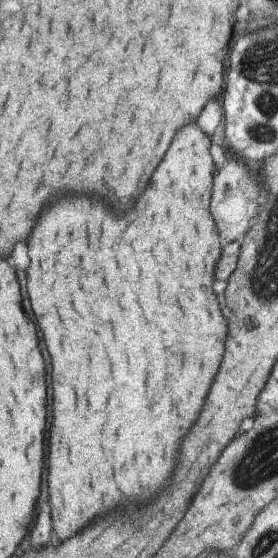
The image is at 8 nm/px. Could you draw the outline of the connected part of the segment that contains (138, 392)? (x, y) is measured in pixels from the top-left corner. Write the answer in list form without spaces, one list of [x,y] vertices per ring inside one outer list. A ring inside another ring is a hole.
[[[196,124],[184,126],[184,128],[174,136],[170,148],[166,150],[162,162],[158,164],[156,172],[152,174],[152,178],[150,178],[150,182],[148,182],[144,194],[138,198],[138,202],[136,202],[136,206],[132,208],[132,212],[124,214],[122,218],[116,218],[116,216],[112,216],[110,210],[108,210],[102,202],[98,202],[98,200],[88,200],[88,198],[62,198],[62,200],[50,204],[44,212],[40,212],[40,218],[36,220],[36,226],[34,226],[34,230],[32,230],[30,238],[28,238],[28,244],[26,244],[26,248],[28,248],[28,260],[30,260],[30,262],[28,262],[28,270],[26,270],[26,288],[28,288],[26,292],[28,292],[28,302],[30,302],[32,316],[34,316],[34,320],[36,320],[36,326],[38,326],[38,330],[40,330],[40,334],[42,334],[44,348],[50,352],[50,354],[48,354],[50,366],[56,368],[56,370],[50,370],[50,382],[52,382],[52,390],[54,390],[54,392],[52,392],[52,400],[54,400],[54,402],[52,402],[54,422],[50,424],[50,432],[48,432],[48,476],[46,476],[46,480],[48,480],[48,504],[50,504],[50,514],[52,514],[52,532],[54,532],[54,536],[56,536],[58,542],[68,540],[72,534],[76,534],[78,530],[82,530],[84,526],[88,526],[88,522],[92,522],[94,518],[100,518],[100,516],[102,516],[104,512],[108,512],[108,510],[114,510],[114,508],[124,510],[124,508],[138,506],[138,504],[144,504],[144,502],[152,500],[152,496],[170,480],[170,476],[172,476],[172,472],[174,472],[174,468],[176,468],[176,462],[178,462],[178,448],[180,448],[180,442],[182,442],[184,434],[188,434],[188,430],[190,430],[192,422],[196,420],[196,414],[200,412],[200,406],[202,406],[202,402],[204,402],[204,398],[206,398],[206,394],[208,394],[208,390],[202,388],[202,376],[204,376],[204,378],[210,378],[210,384],[212,384],[212,378],[214,378],[216,370],[218,370],[220,356],[222,356],[222,348],[224,348],[224,338],[226,338],[226,320],[222,322],[222,314],[220,314],[216,296],[214,296],[214,292],[212,292],[212,282],[214,282],[214,276],[212,276],[212,274],[214,274],[216,260],[218,260],[218,256],[220,256],[220,244],[218,244],[217,228],[215,227],[209,211],[209,198],[211,195],[211,186],[213,185],[212,177],[214,170],[212,158],[208,153],[210,143],[208,136],[204,136],[204,134],[196,128]],[[122,236],[134,236],[136,244],[134,244],[134,246],[128,246],[128,250],[126,250],[126,248],[120,250],[120,248],[112,246],[112,240],[116,240],[116,238],[120,240]],[[98,256],[132,256],[132,258],[98,258]]]

